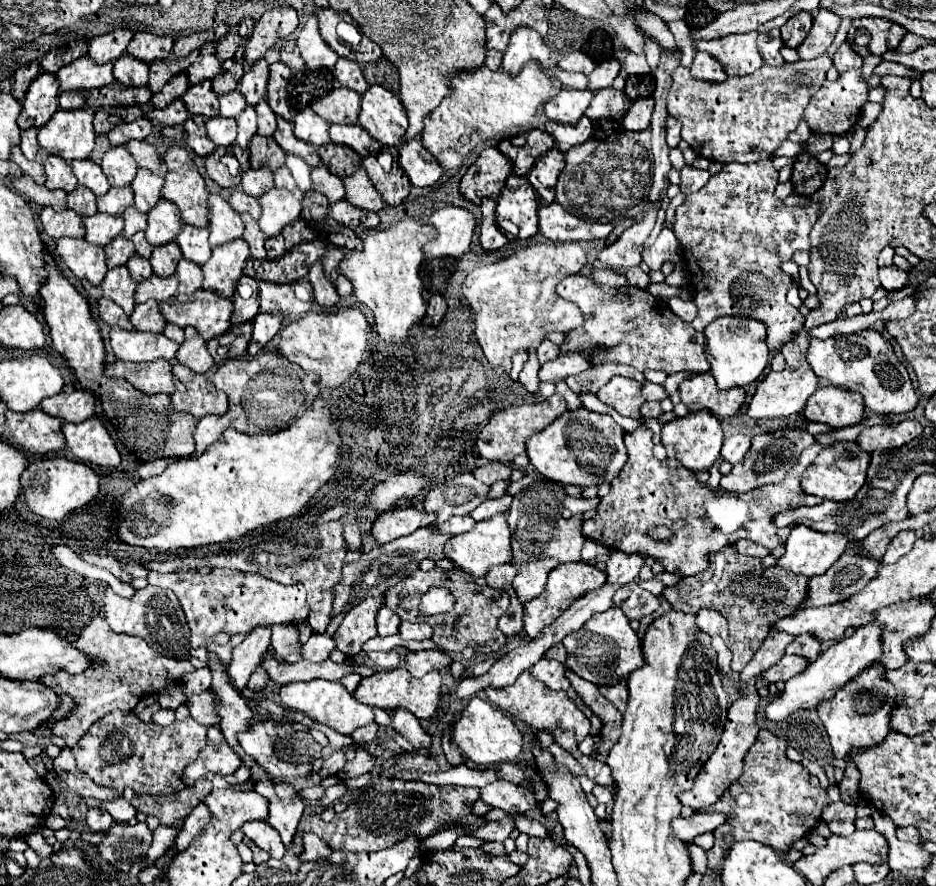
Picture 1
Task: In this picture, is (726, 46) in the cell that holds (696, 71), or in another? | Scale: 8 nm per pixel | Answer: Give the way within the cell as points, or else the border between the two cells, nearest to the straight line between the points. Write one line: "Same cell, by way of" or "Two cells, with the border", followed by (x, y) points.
Two cells, with the border (696, 51), (704, 51), (706, 54), (713, 55), (715, 59), (718, 59), (718, 62), (722, 63), (726, 74), (730, 76)

